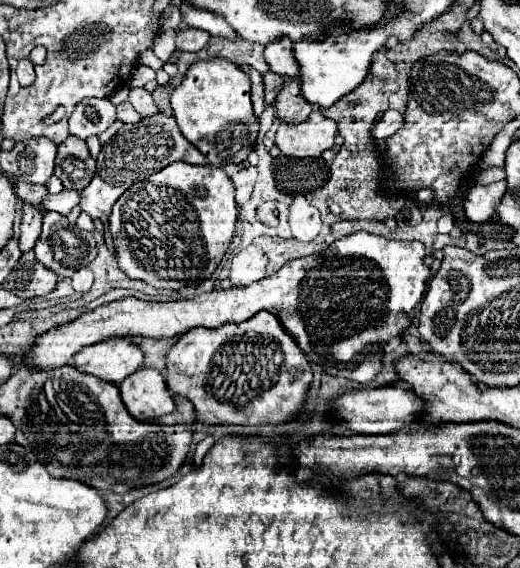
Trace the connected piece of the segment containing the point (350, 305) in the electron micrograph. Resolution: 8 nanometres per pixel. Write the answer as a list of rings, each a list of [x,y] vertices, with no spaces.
[[[356,232],[348,238],[336,240],[324,252],[296,258],[286,262],[274,276],[252,282],[244,288],[228,288],[228,290],[212,290],[200,294],[192,300],[176,300],[176,302],[142,302],[136,298],[124,298],[110,304],[104,304],[96,310],[90,310],[76,318],[70,324],[54,328],[40,336],[36,344],[26,352],[26,362],[38,368],[48,366],[64,366],[68,360],[80,352],[84,346],[102,342],[112,336],[148,336],[148,338],[172,338],[184,334],[192,328],[206,326],[218,328],[228,322],[244,322],[252,318],[258,310],[268,310],[276,314],[288,334],[298,342],[302,352],[316,362],[326,374],[348,378],[360,384],[370,382],[382,370],[382,356],[386,342],[392,336],[402,336],[406,328],[410,328],[414,320],[414,308],[422,302],[422,296],[428,288],[428,280],[432,278],[432,270],[424,264],[424,244],[422,242],[398,242],[386,240],[368,232]]]

